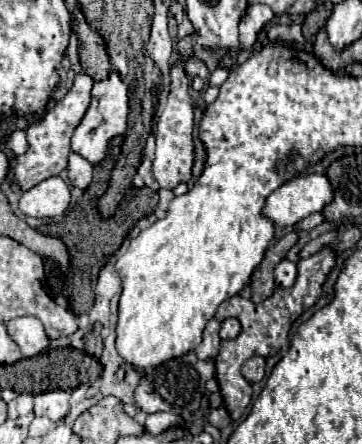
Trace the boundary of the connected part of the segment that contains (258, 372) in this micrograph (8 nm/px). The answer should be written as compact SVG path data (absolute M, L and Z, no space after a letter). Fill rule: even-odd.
M261 356L249 358L249 360L243 364L241 374L243 374L245 380L251 382L251 384L253 384L253 382L259 382L259 380L263 378L263 374L265 374L265 358L261 358Z

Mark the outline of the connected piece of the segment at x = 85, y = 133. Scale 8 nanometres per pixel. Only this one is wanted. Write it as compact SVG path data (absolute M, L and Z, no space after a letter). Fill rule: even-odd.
M111 72L107 80L95 82L93 92L91 92L91 106L85 112L81 124L75 128L73 138L71 138L71 150L81 154L85 160L91 164L99 164L105 154L109 140L117 134L123 134L127 130L127 114L129 114L129 96L127 96L127 86L121 82L117 72Z

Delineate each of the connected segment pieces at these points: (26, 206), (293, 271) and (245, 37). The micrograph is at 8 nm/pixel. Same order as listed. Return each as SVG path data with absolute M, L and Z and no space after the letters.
M51 176L31 190L23 192L19 200L19 208L25 216L37 216L37 218L53 218L67 210L71 200L69 186L63 178Z
M281 260L277 266L275 266L275 284L281 286L281 288L291 288L293 282L297 278L297 266L295 262L289 262L289 260Z
M255 4L249 6L241 24L239 24L239 38L241 38L241 50L253 50L255 42L257 42L257 34L261 32L261 28L265 28L271 20L273 20L273 10L265 4Z

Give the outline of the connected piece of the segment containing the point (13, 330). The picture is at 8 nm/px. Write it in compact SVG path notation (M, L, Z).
M35 316L7 320L5 328L7 328L7 334L21 348L25 358L31 358L49 348L49 338L45 334L45 328Z

